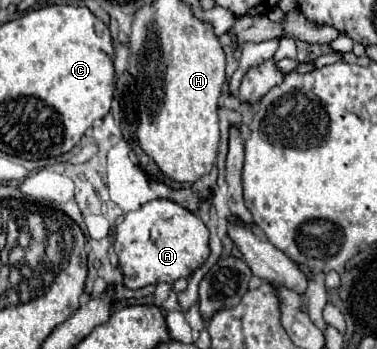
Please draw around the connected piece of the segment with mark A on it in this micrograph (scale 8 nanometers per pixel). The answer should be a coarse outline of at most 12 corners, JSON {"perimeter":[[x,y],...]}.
{"perimeter":[[173,200],[113,228],[123,286],[173,284],[209,256],[209,230]]}

